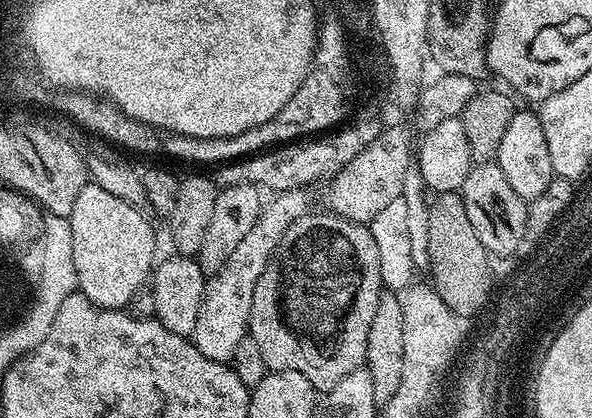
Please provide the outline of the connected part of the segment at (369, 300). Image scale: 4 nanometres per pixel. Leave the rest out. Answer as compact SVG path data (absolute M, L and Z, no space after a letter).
M305 214L300 220L295 220L284 232L283 238L272 252L272 256L266 262L262 274L258 278L258 284L254 286L254 298L250 306L248 318L248 332L250 340L256 343L260 356L264 359L265 369L274 372L285 372L286 370L298 370L298 374L306 374L310 378L312 387L317 393L329 392L346 374L358 370L365 363L366 338L370 334L370 322L374 322L374 310L378 310L378 298L382 291L379 276L378 247L375 246L374 238L371 237L369 229L362 224L353 224L350 220L343 220L335 214L323 214L324 216L312 216Z

